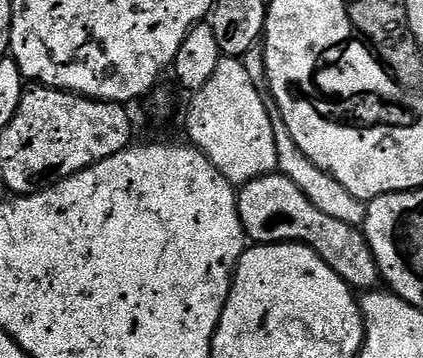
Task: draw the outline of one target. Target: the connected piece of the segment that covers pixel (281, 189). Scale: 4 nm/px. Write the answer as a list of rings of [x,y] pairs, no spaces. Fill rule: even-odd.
[[[272,174],[240,185],[237,213],[245,227],[246,237],[253,244],[305,244],[314,248],[319,258],[323,258],[323,262],[327,262],[327,266],[331,266],[331,270],[335,270],[335,274],[339,274],[339,278],[343,278],[350,288],[373,290],[378,287],[377,260],[364,231],[323,214],[323,210],[315,210],[307,194],[303,194],[291,178]]]

